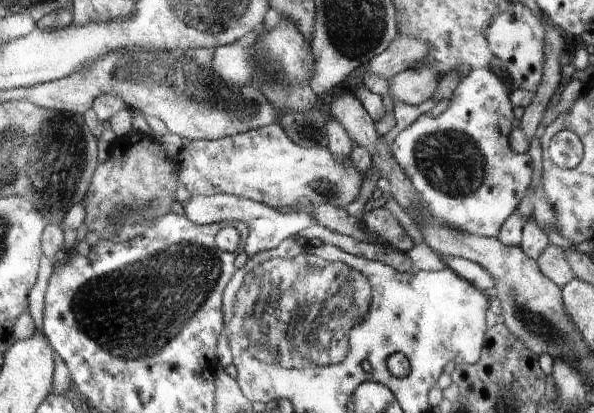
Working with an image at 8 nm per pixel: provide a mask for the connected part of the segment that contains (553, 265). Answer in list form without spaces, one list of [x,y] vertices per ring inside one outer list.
[[[547,245],[537,261],[540,271],[560,288],[575,278],[569,262],[565,260],[565,249],[557,245]]]

